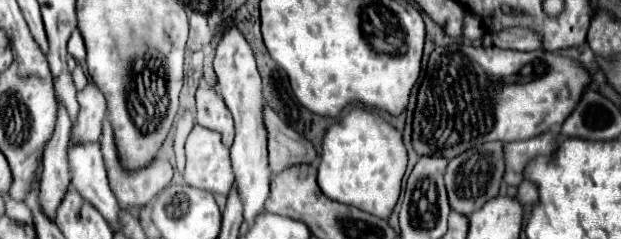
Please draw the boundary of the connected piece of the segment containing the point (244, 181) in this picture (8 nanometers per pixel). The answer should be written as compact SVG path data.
M236 25L226 29L218 41L214 71L218 75L220 95L236 123L236 137L230 151L232 151L232 169L236 175L236 185L240 189L240 197L244 203L244 219L248 223L254 223L256 215L264 211L264 201L268 199L268 193L270 193L272 173L268 167L268 133L266 133L264 117L262 117L264 99L262 99L260 73L256 69L252 49Z

